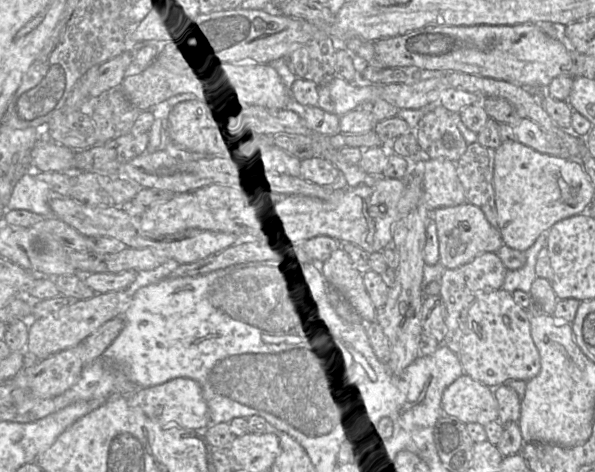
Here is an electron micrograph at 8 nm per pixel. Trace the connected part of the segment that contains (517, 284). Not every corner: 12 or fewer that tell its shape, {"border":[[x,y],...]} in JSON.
{"border":[[542,233],[524,252],[522,268],[507,271],[502,289],[530,293],[537,257],[547,247]]}

